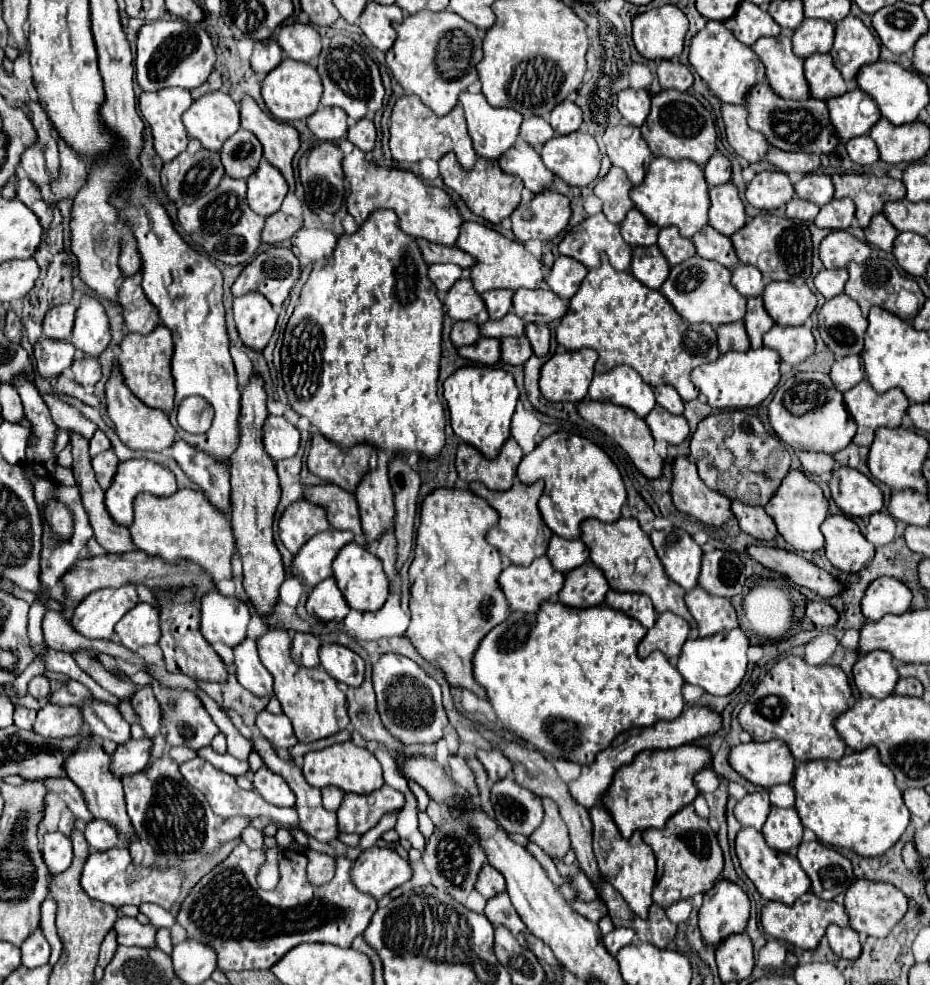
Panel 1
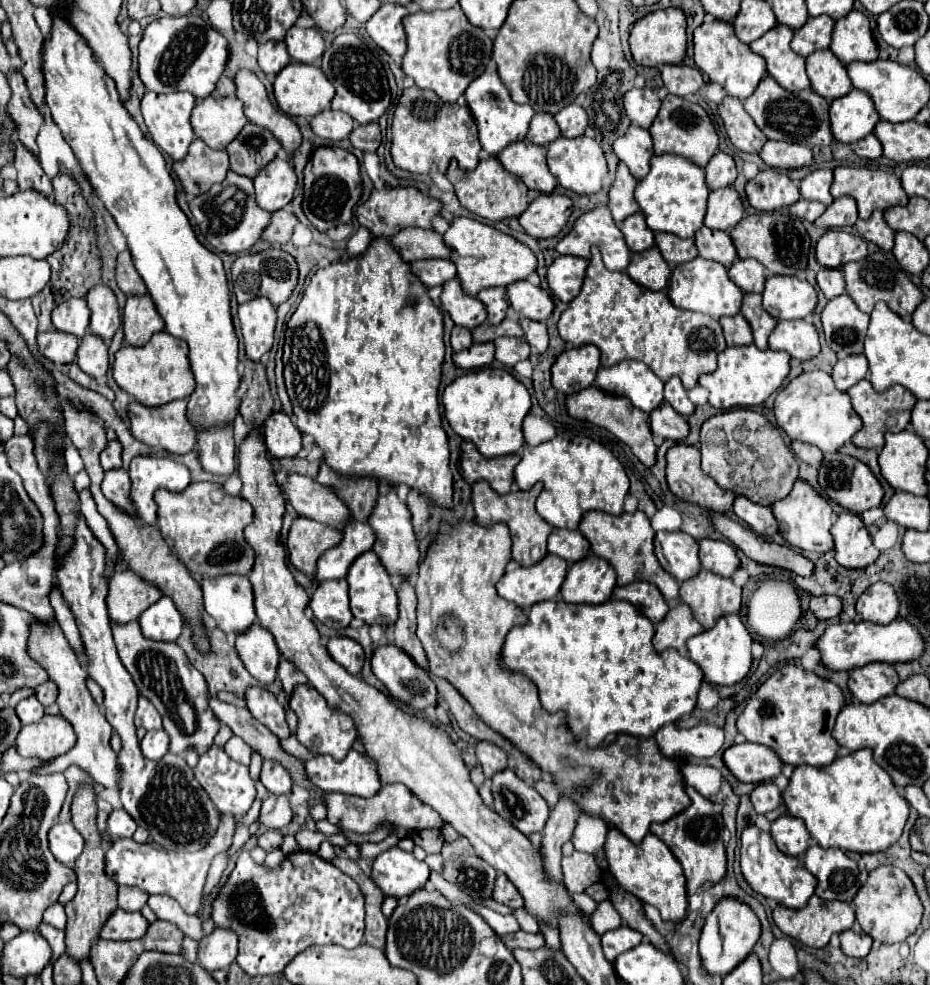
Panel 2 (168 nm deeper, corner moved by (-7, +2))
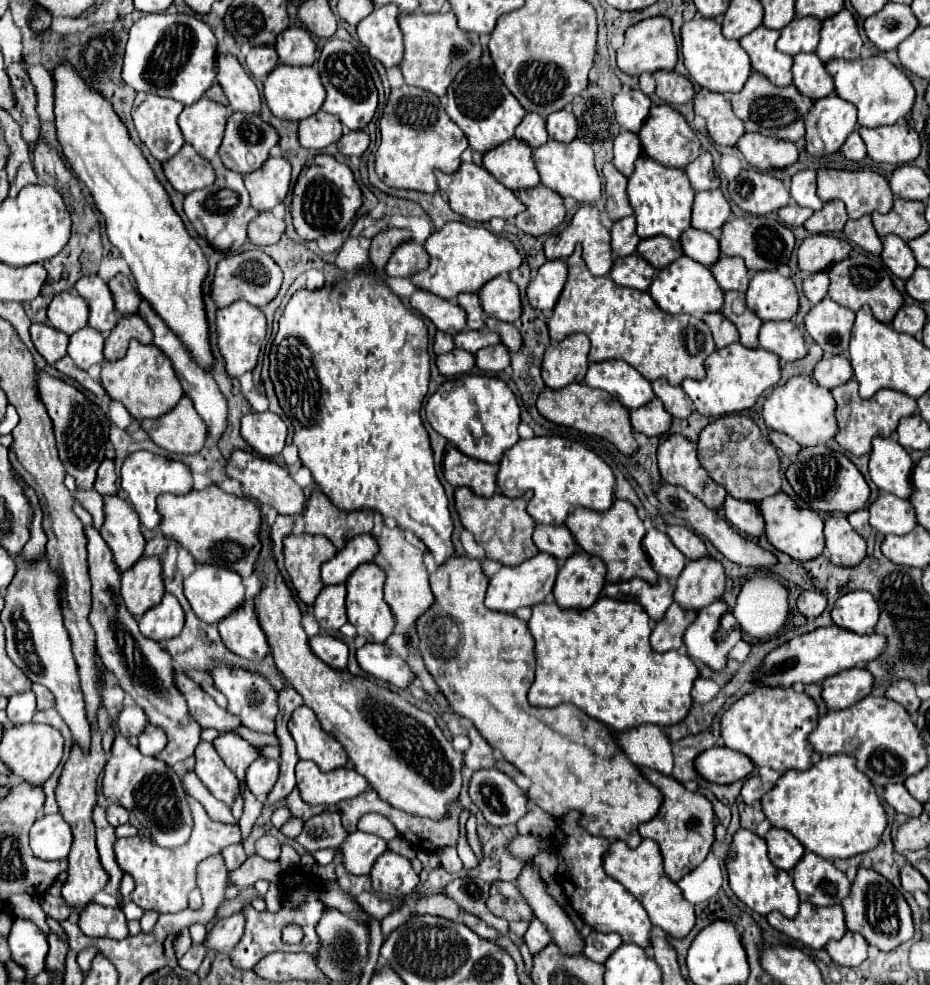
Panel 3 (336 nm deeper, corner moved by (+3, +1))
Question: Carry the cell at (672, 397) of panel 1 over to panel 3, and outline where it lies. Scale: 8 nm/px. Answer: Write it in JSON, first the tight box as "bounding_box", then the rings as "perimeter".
{"bounding_box":[653,379,693,419],"perimeter":[[[657,379],[657,381],[653,381],[653,391],[663,401],[665,411],[671,413],[673,417],[687,419],[691,415],[691,411],[693,411],[691,399],[685,395],[685,391],[681,387],[669,385],[667,379]]]}

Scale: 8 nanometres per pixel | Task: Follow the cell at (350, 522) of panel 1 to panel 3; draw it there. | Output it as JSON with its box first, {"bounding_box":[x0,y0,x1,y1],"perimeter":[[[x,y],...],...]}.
{"bounding_box":[227,451,305,515],"perimeter":[[[233,451],[229,463],[227,463],[227,475],[231,479],[237,479],[243,485],[243,491],[251,497],[255,497],[259,503],[273,507],[281,515],[297,515],[305,511],[305,493],[303,489],[291,479],[287,469],[275,465],[269,459],[253,457],[251,453],[245,451]]]}

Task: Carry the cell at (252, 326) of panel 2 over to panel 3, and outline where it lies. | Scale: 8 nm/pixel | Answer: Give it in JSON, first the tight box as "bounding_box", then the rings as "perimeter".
{"bounding_box":[217,301,265,377],"perimeter":[[[237,301],[225,309],[217,311],[217,333],[219,333],[219,351],[225,357],[225,369],[231,377],[239,377],[245,371],[251,371],[257,365],[257,355],[261,341],[265,339],[265,315],[259,307],[253,307],[247,301]]]}

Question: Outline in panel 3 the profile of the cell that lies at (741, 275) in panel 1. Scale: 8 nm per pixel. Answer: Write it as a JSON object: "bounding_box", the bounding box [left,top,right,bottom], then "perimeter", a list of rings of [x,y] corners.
{"bounding_box":[711,257,751,291],"perimeter":[[[721,257],[711,267],[711,273],[723,291],[747,291],[751,279],[745,263],[733,257]]]}

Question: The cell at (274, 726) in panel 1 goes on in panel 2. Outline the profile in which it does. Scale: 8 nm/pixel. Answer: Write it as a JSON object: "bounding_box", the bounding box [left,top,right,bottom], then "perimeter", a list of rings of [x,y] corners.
{"bounding_box":[245,686,291,738],"perimeter":[[[251,686],[251,690],[247,690],[247,694],[245,694],[245,702],[247,702],[249,712],[261,724],[265,724],[277,738],[291,736],[289,726],[285,722],[285,710],[267,688]]]}

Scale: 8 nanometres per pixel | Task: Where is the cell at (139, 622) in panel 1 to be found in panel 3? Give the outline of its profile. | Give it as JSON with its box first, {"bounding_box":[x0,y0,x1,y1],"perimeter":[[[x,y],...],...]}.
{"bounding_box":[139,593,183,641],"perimeter":[[[165,593],[161,603],[139,619],[139,629],[145,637],[155,641],[177,637],[183,629],[183,609],[177,599]]]}

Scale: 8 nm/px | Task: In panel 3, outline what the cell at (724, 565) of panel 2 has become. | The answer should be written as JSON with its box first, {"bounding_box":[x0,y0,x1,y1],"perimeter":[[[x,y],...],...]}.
{"bounding_box":[667,525,707,559],"perimeter":[[[669,525],[667,527],[667,535],[671,537],[671,541],[677,545],[677,549],[687,557],[687,559],[701,559],[707,557],[707,547],[701,541],[699,535],[695,535],[691,529],[687,527],[679,527],[679,525]]]}

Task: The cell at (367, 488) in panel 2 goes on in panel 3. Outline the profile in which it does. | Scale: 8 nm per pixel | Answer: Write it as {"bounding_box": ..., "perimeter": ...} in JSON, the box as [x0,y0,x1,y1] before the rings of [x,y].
{"bounding_box":[305,487,373,549],"perimeter":[[[319,487],[311,491],[307,509],[305,509],[305,533],[325,535],[331,543],[341,549],[351,537],[361,533],[371,533],[373,529],[373,511],[341,511],[335,507]]]}

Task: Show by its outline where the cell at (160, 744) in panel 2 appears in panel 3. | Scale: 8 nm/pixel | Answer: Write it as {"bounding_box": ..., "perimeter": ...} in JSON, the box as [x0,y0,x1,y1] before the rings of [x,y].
{"bounding_box":[137,723,167,755],"perimeter":[[[149,723],[145,727],[145,731],[139,735],[139,745],[137,747],[143,755],[157,755],[165,745],[167,745],[167,735],[163,733],[163,729]]]}

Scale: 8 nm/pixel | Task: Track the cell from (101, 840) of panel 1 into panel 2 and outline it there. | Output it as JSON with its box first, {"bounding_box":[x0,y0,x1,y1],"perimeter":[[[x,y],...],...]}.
{"bounding_box":[107,808,137,838],"perimeter":[[[123,808],[113,810],[107,820],[107,832],[111,838],[131,838],[135,828],[137,828],[135,820]]]}

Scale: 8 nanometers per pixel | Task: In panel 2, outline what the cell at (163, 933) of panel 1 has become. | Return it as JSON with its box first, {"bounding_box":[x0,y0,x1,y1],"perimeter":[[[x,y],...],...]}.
{"bounding_box":[183,938,199,962],"perimeter":[[[185,938],[183,940],[183,958],[187,958],[189,962],[197,962],[197,948],[199,944],[191,938]]]}

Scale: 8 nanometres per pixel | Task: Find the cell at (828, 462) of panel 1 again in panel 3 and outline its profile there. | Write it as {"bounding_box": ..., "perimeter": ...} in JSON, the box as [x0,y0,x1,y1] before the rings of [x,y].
{"bounding_box":[769,431,801,457],"perimeter":[[[771,431],[771,433],[769,433],[769,439],[771,439],[771,443],[773,443],[779,451],[783,451],[783,453],[789,455],[789,457],[797,457],[797,453],[801,451],[801,445],[797,445],[789,435]]]}

